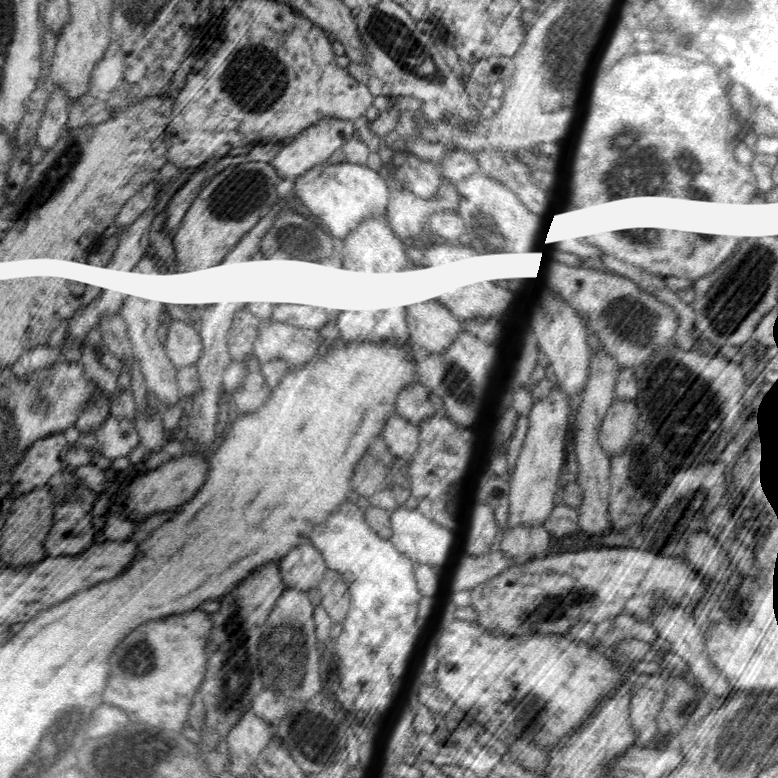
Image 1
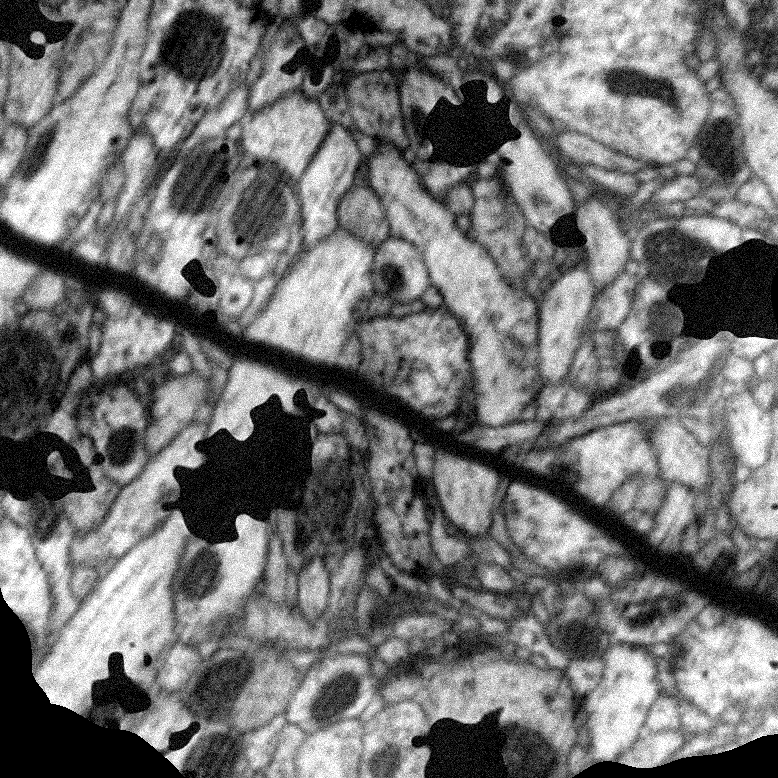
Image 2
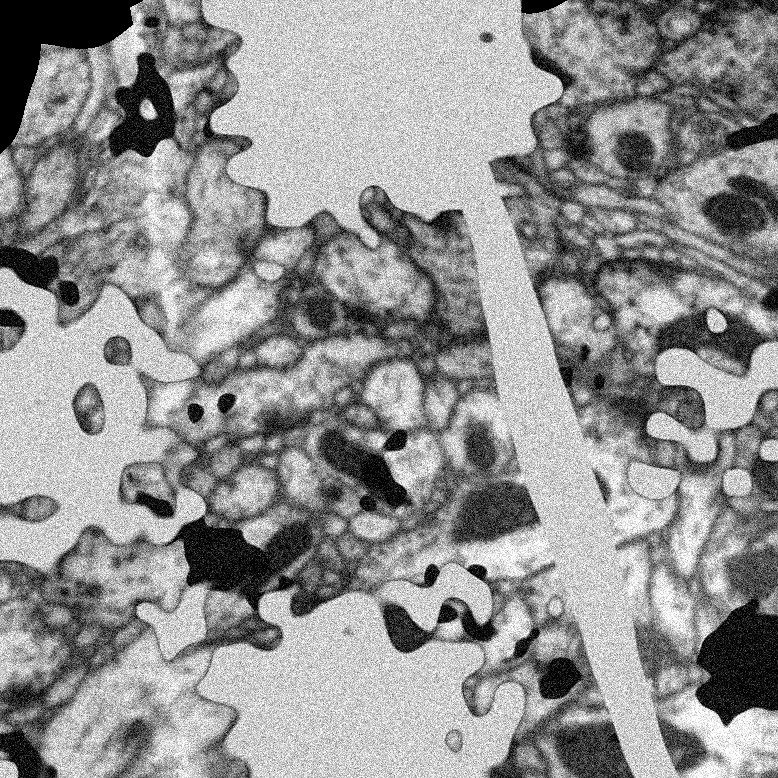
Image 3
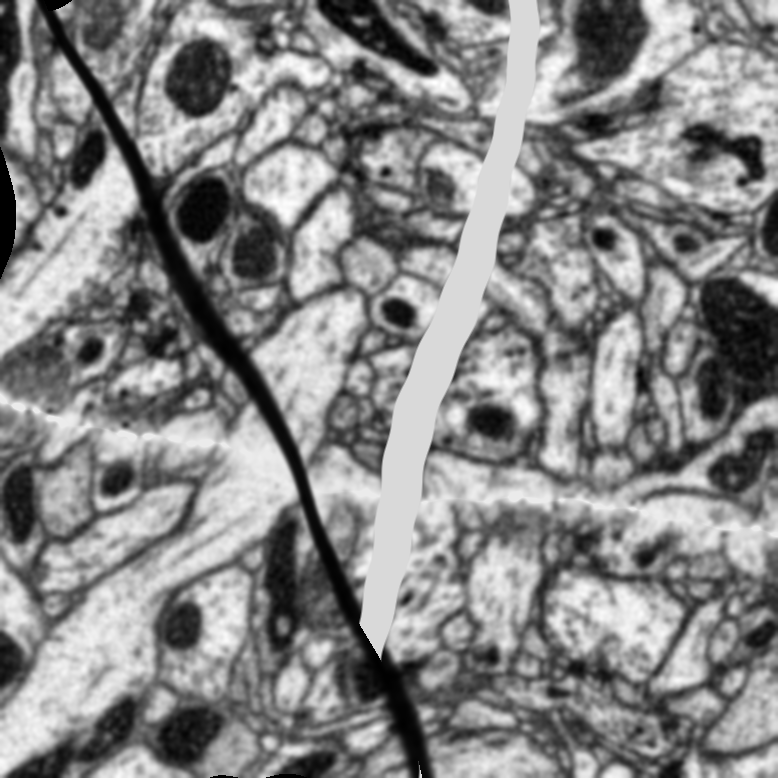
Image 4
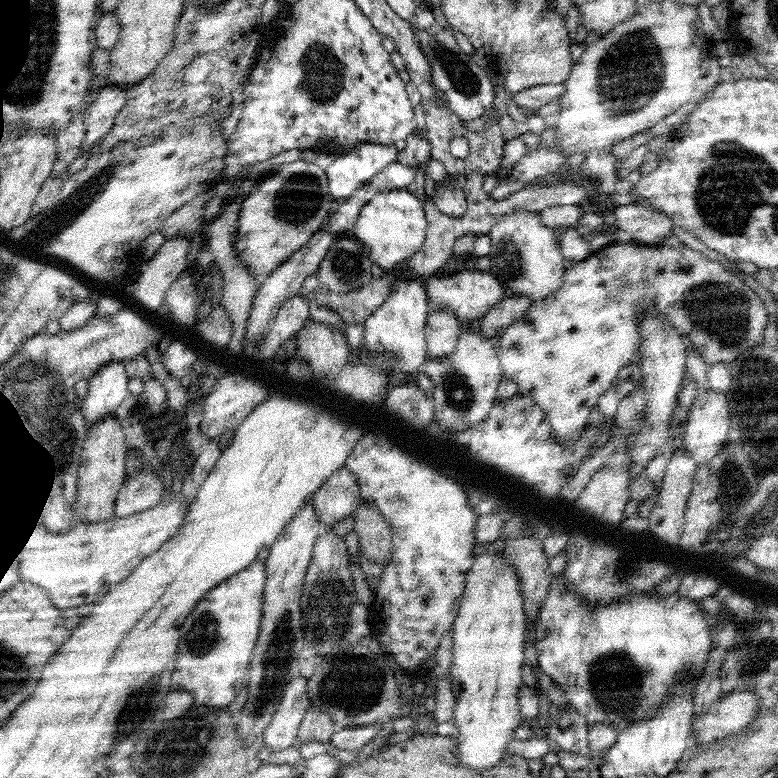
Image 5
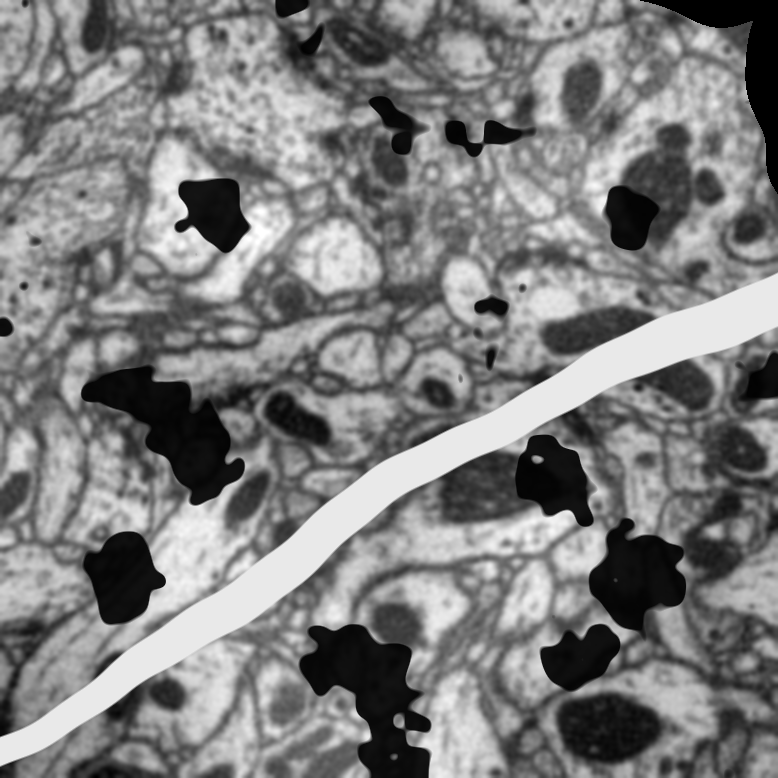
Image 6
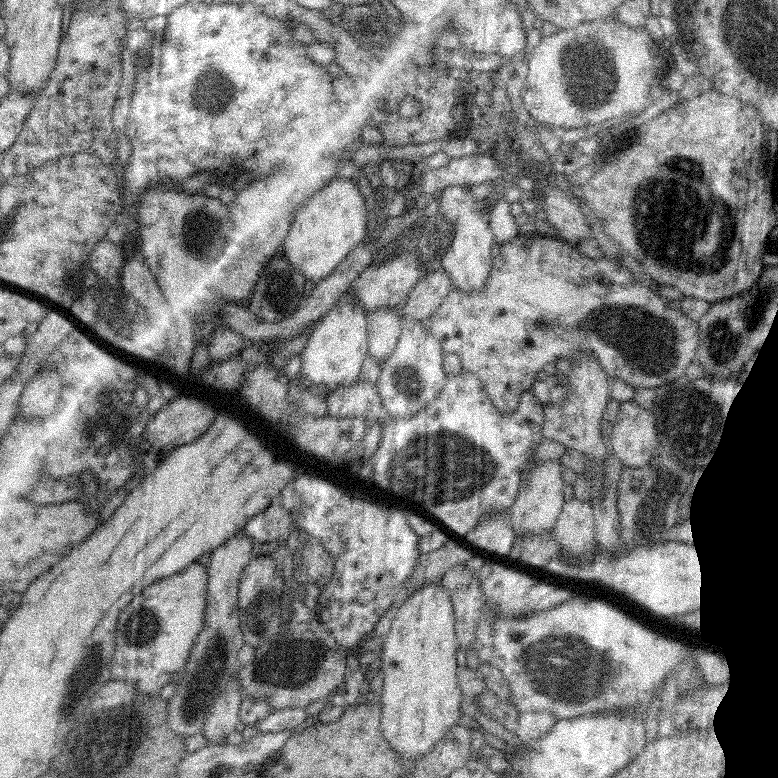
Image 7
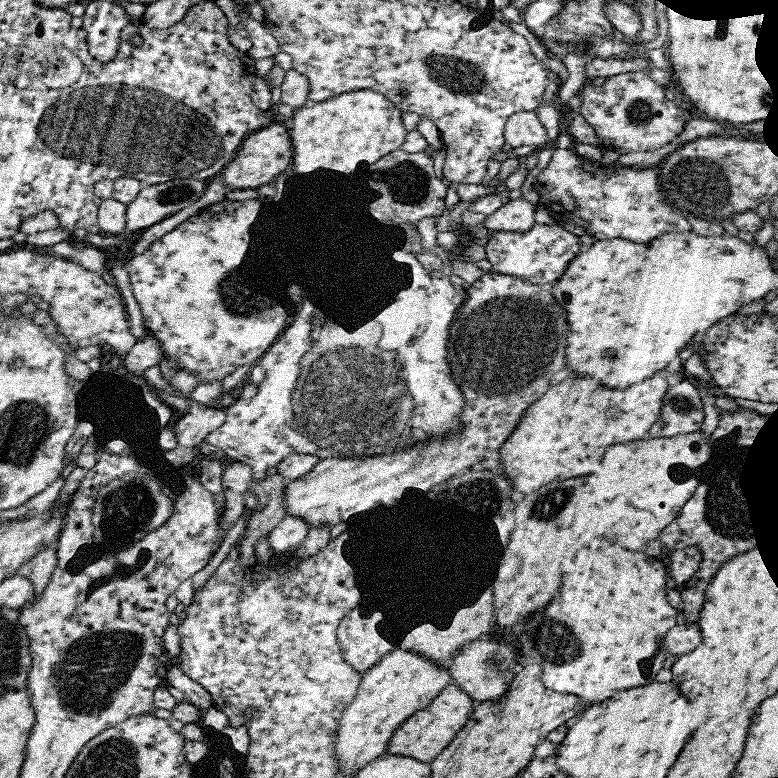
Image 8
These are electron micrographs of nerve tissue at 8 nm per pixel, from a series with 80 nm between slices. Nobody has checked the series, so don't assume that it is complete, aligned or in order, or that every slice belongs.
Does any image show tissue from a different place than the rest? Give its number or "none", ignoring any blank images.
8

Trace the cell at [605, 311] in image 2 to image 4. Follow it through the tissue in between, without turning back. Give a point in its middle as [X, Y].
[684, 342]

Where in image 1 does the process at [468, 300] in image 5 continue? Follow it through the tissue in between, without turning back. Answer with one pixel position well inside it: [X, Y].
[469, 295]

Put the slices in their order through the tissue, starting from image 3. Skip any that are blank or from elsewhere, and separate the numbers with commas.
3, 6, 7, 5, 1, 4, 2

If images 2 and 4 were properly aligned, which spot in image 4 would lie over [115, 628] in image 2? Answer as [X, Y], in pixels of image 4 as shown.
[96, 650]

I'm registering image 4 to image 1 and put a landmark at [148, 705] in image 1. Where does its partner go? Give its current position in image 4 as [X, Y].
[197, 684]

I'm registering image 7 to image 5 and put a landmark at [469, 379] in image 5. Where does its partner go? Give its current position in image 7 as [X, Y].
[412, 355]

